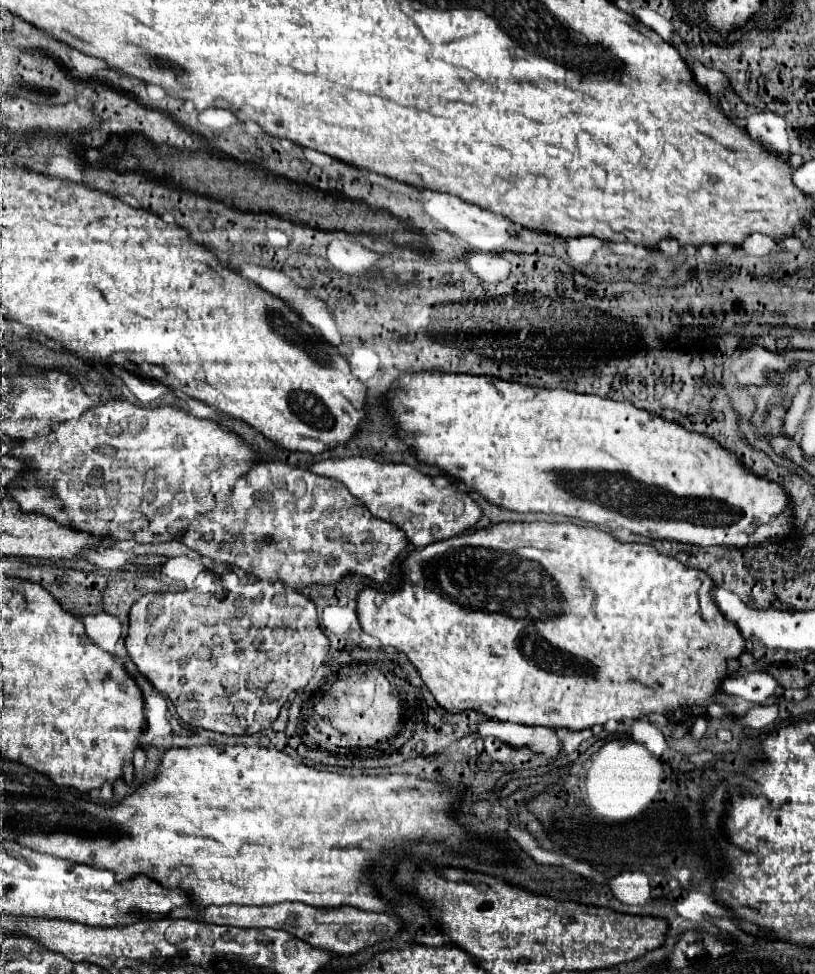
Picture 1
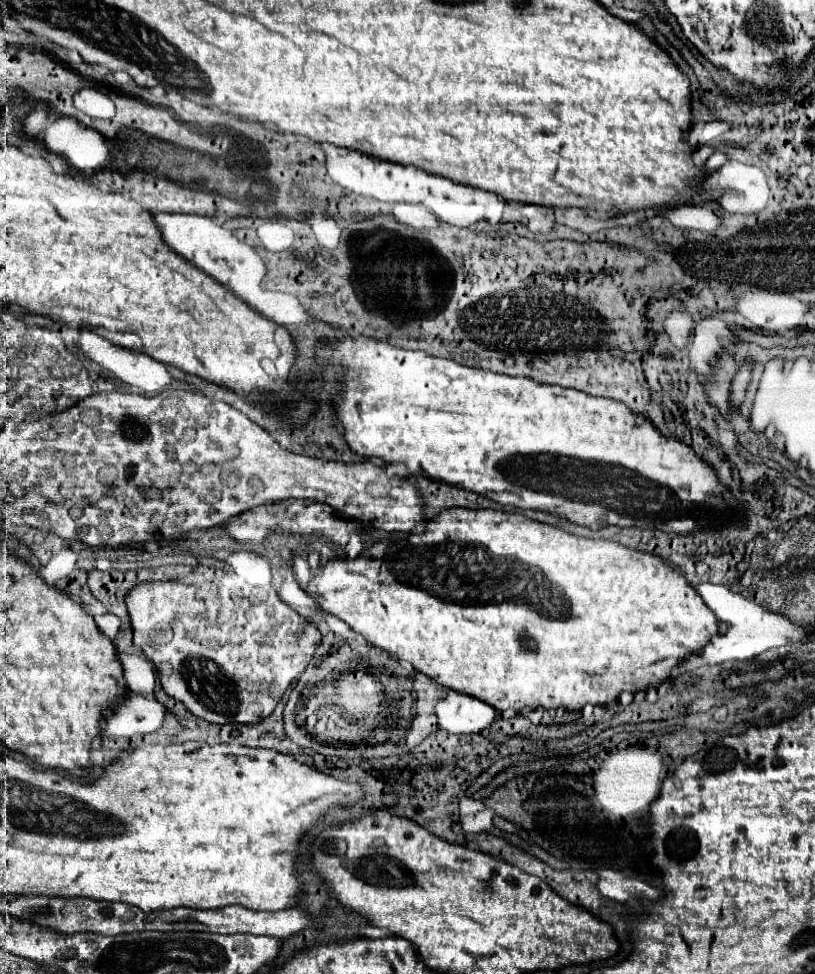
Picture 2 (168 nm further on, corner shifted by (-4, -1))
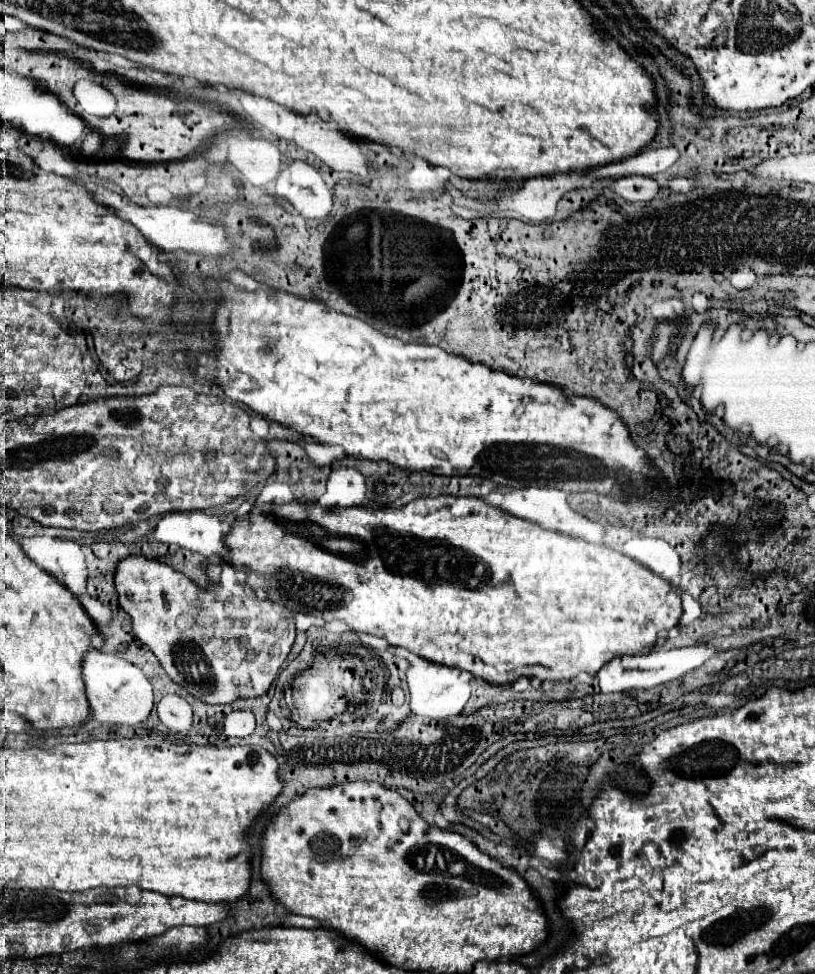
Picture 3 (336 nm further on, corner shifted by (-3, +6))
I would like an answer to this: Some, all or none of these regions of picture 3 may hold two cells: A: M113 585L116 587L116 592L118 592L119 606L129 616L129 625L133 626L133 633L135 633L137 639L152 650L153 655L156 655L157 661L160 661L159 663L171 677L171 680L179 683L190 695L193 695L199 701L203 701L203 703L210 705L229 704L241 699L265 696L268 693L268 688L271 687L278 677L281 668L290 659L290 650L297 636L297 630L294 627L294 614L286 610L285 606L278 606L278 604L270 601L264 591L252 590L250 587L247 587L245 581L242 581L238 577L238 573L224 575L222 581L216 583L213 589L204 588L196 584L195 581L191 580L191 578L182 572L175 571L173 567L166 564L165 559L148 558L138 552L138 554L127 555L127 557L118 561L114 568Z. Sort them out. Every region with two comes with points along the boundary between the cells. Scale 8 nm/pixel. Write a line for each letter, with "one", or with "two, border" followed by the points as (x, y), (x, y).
A: one

